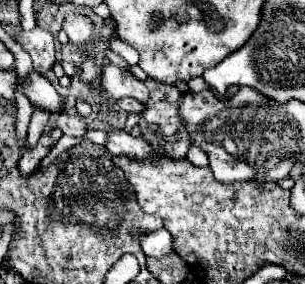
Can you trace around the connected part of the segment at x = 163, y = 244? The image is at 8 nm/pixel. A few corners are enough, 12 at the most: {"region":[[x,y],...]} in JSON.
{"region":[[167,229],[139,235],[147,257],[167,257],[173,253]]}

